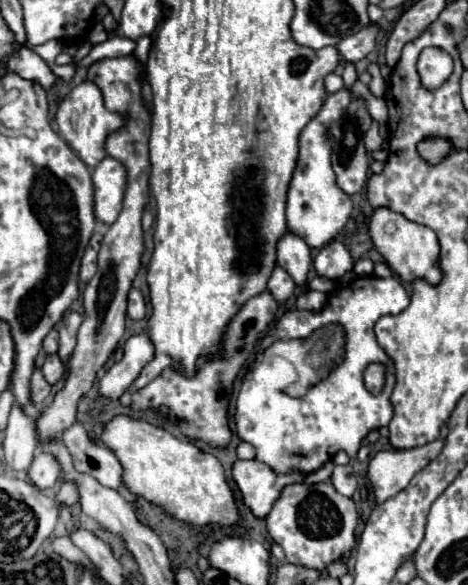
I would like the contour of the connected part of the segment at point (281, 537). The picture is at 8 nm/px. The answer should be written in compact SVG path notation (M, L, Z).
M293 483L281 491L273 509L267 515L267 531L277 545L283 547L285 559L311 569L323 569L325 565L337 561L339 557L349 557L355 545L357 511L353 499L335 491L335 487L325 483L305 485Z

